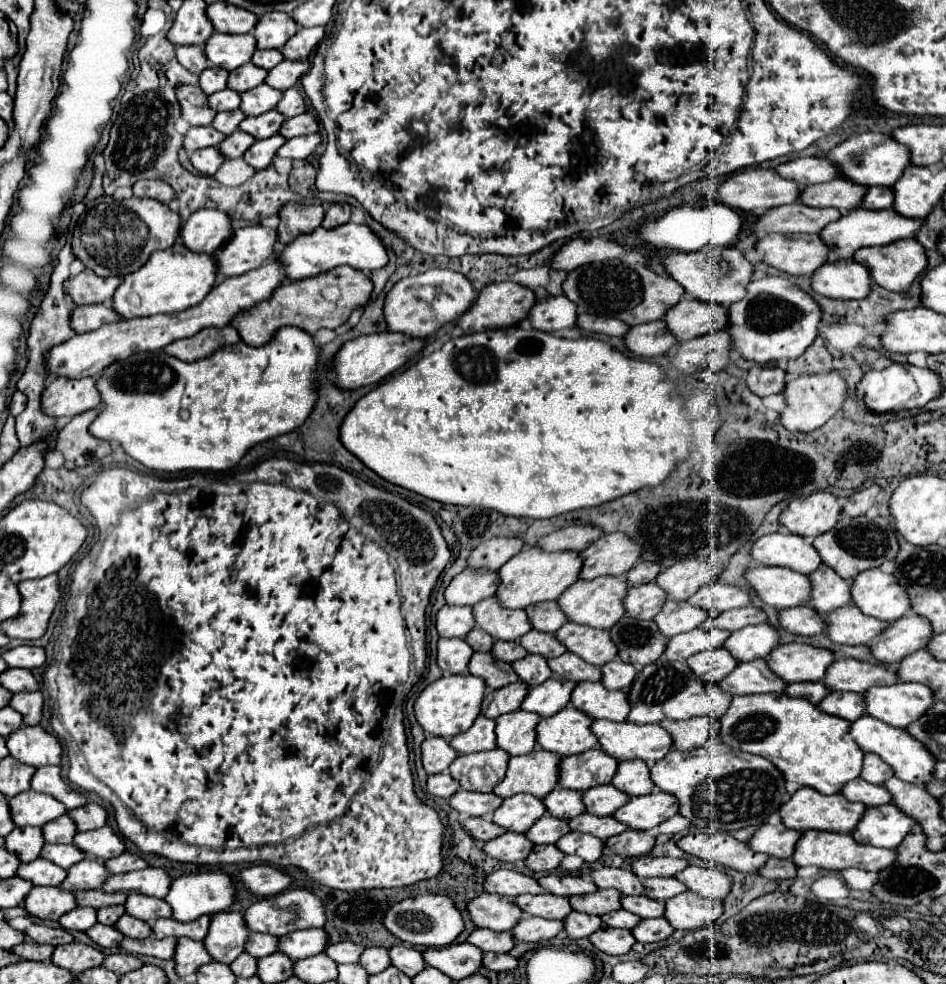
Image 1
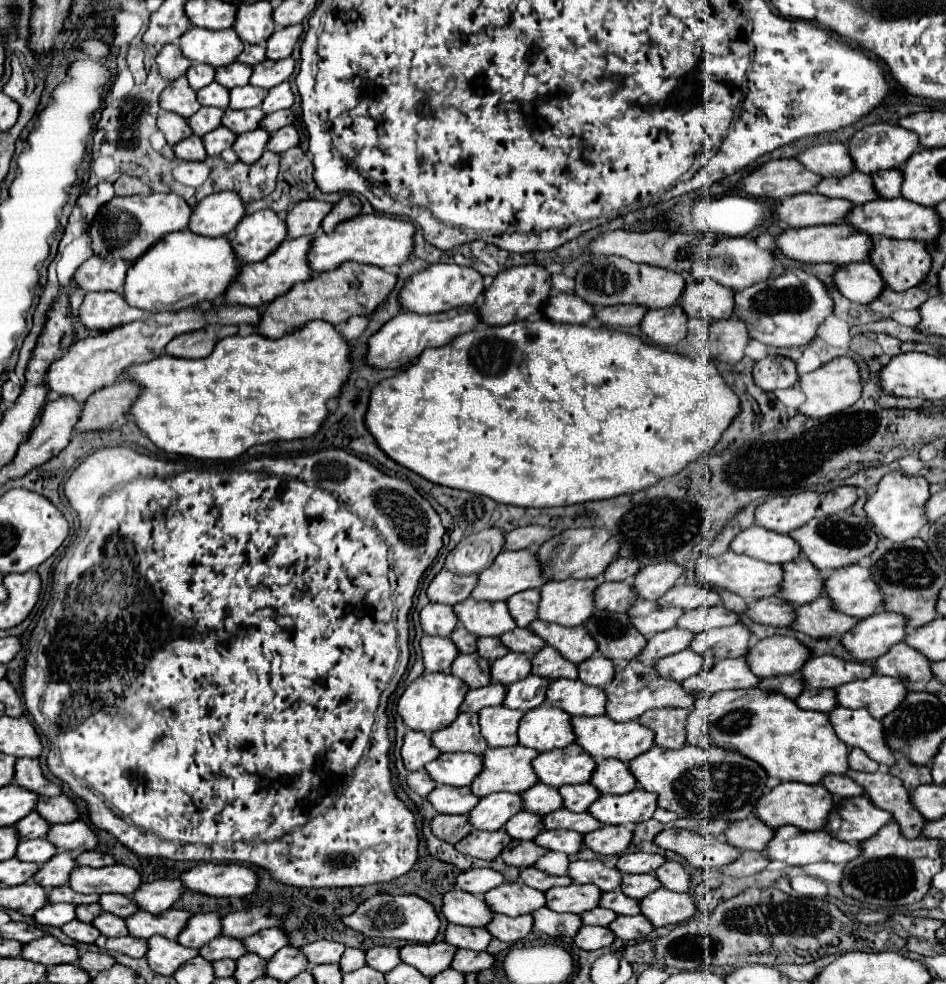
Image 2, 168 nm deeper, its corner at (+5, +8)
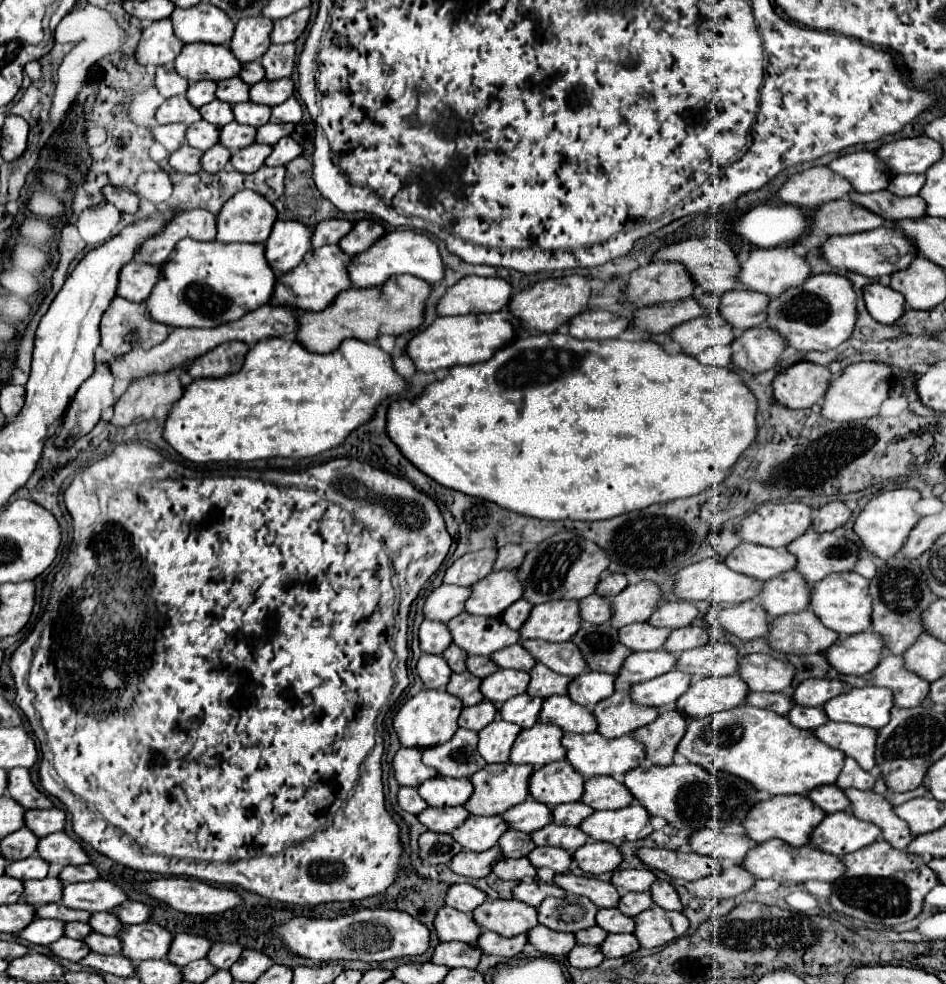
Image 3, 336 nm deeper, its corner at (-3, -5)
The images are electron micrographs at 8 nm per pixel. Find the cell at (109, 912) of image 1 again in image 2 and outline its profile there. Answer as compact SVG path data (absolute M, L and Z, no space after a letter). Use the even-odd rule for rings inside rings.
M97 904L75 906L75 914L77 914L77 920L81 920L81 922L93 922L93 918L97 918L101 914L101 908Z

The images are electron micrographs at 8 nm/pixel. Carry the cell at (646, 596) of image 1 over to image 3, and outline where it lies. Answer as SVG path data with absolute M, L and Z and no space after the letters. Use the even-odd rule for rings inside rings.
M597 593L581 599L579 601L579 607L581 607L583 621L595 623L595 625L601 625L601 623L605 623L605 621L609 621L613 617L611 601L601 599L601 595L597 595Z

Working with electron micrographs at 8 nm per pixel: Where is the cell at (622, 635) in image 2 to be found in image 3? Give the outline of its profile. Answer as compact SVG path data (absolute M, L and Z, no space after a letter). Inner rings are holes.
M583 623L573 637L573 643L581 649L587 665L593 671L617 675L617 671L621 671L621 663L631 655L629 647L625 647L617 635L619 631L611 623Z

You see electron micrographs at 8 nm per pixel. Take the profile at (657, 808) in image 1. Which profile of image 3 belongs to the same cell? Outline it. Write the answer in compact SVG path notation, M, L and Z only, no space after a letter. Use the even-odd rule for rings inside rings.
M639 803L617 811L595 811L587 817L579 829L595 841L607 841L621 845L623 841L637 841L653 833L651 815Z

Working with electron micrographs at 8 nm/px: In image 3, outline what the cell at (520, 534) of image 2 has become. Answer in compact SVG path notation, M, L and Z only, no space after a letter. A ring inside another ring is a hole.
M505 545L499 549L499 557L495 561L495 571L499 569L517 569L525 559L525 549L521 545Z

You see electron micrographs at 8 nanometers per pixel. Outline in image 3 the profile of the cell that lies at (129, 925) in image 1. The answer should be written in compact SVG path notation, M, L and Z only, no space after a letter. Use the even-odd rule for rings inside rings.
M91 933L83 941L89 945L89 949L93 953L103 953L103 955L121 953L121 939L117 939L117 937L105 937L105 935Z

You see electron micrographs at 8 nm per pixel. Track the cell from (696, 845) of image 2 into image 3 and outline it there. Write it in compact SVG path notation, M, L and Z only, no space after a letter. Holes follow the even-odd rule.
M643 847L637 851L639 859L649 867L649 869L659 869L671 875L673 879L679 881L697 881L707 875L721 873L723 867L717 859L699 855L699 853L685 853L685 851L671 851L671 849L649 849Z

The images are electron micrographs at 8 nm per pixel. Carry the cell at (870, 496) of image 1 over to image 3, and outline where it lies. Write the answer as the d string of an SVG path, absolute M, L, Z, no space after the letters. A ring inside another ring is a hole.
M831 501L815 513L811 529L819 533L833 531L835 527L843 527L849 521L849 517L851 517L851 509L843 501Z

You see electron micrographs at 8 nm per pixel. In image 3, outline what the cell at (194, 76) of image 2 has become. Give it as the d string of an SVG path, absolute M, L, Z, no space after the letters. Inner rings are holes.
M209 81L191 83L187 91L187 99L193 103L193 107L203 107L215 99L215 91L217 91L217 83L209 83Z

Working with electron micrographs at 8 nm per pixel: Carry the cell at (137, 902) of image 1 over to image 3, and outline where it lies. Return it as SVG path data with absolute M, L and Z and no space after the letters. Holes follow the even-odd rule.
M111 911L93 913L89 919L89 925L93 927L93 931L103 933L103 935L117 935L123 927L123 923L117 919L117 915L111 915Z

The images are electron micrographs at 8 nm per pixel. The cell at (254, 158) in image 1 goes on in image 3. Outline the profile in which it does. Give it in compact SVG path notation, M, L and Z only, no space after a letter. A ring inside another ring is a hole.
M253 143L251 147L245 147L237 153L233 153L231 155L231 165L239 173L255 173L265 163L265 159L271 155L271 151L273 151L273 147L269 147L269 145Z

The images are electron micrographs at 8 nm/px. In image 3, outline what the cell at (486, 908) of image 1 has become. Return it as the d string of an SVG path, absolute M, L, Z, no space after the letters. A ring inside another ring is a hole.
M441 907L435 917L435 929L441 941L463 941L469 945L477 945L477 935L481 935L481 927L473 923L469 913L457 911L453 907Z

